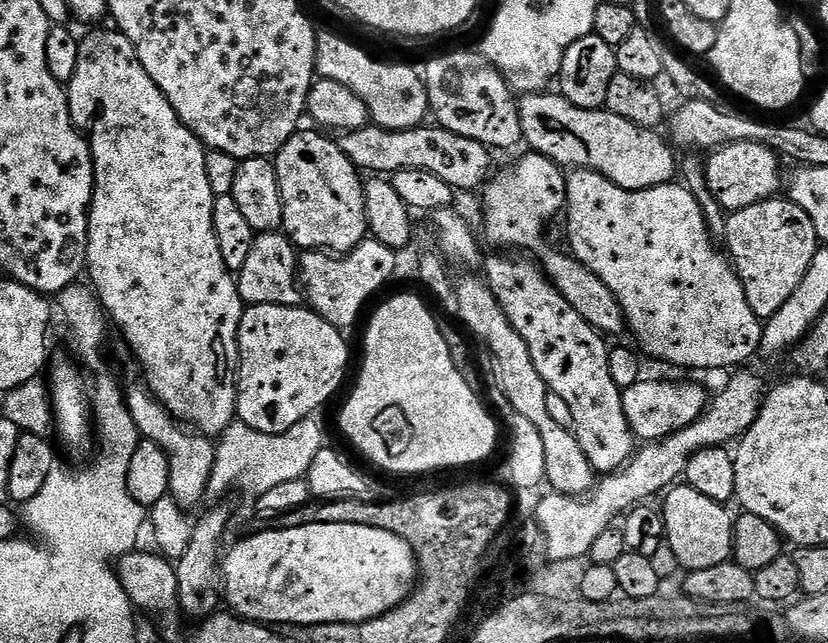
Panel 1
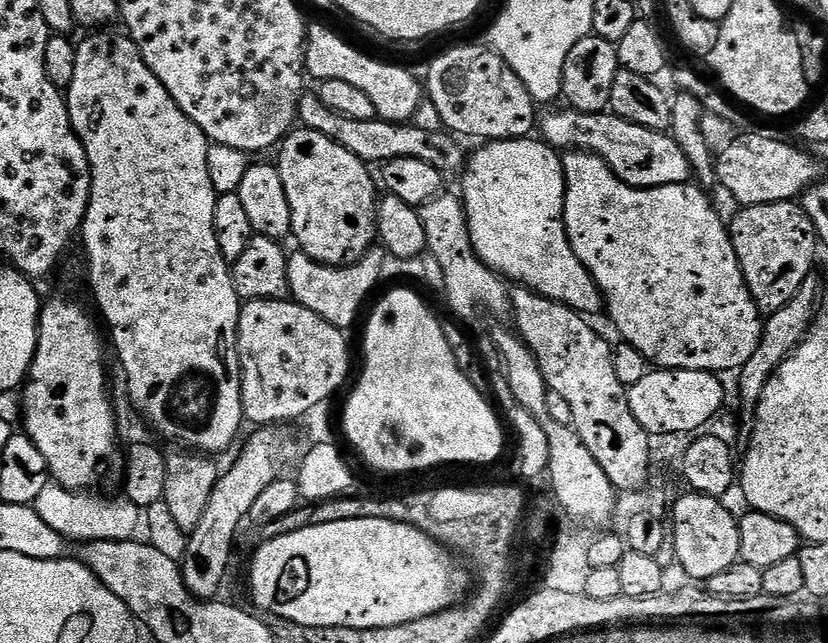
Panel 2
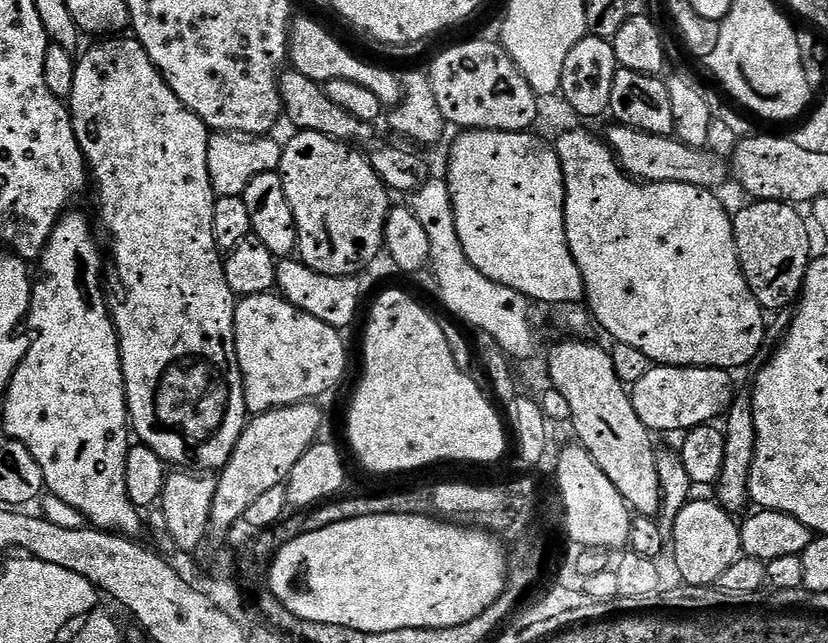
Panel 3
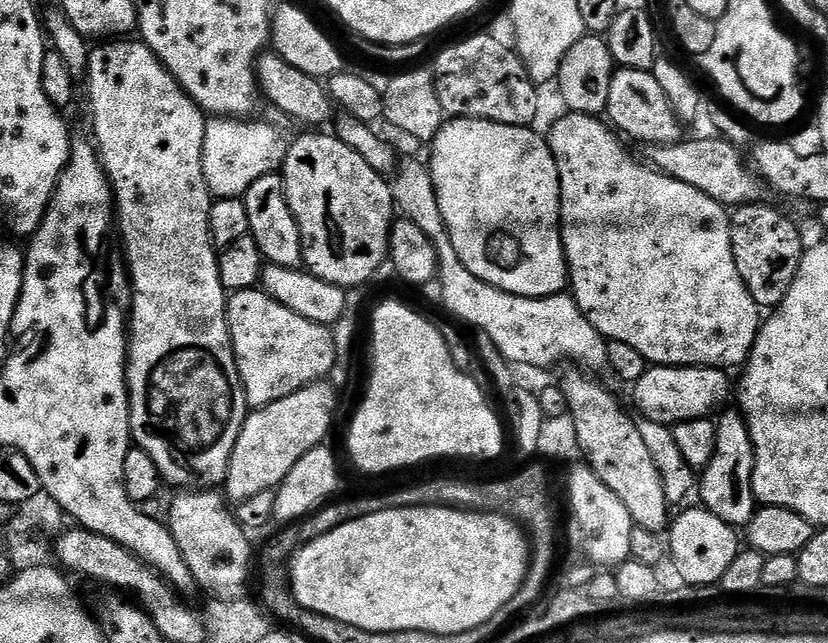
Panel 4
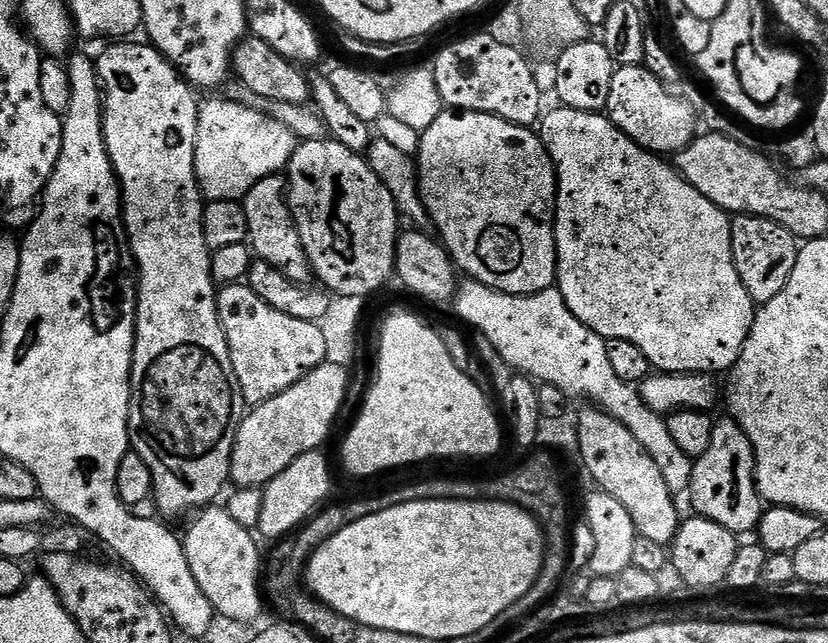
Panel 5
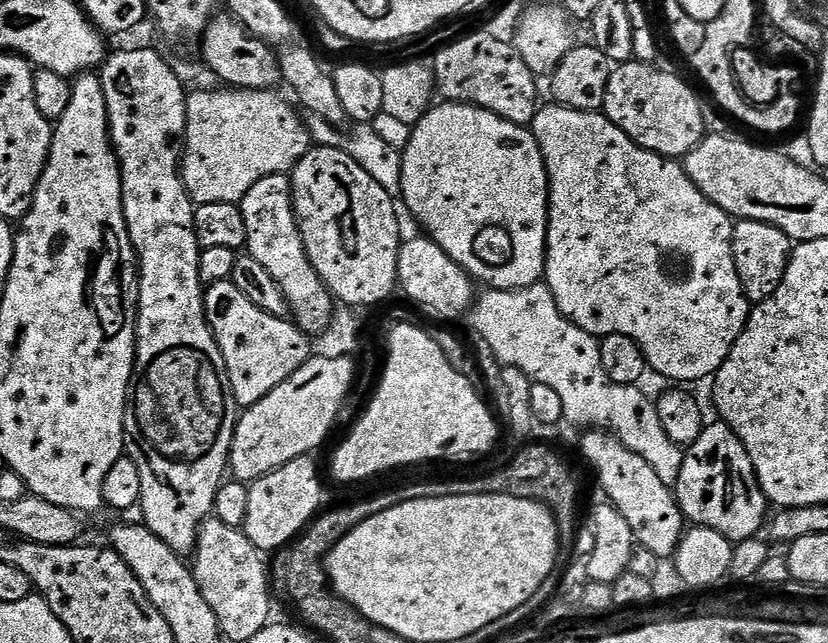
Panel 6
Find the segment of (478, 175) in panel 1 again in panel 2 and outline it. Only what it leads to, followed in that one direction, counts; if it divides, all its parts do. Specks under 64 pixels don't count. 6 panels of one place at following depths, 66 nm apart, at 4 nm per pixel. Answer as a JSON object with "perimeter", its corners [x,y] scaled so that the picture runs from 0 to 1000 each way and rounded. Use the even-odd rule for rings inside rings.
{"perimeter":[[[367,146],[362,151],[361,191],[368,199],[394,208],[394,215],[408,221],[408,227],[423,233],[446,258],[453,258],[453,255],[463,258],[469,250],[481,246],[505,246],[508,252],[519,252],[519,258],[524,258],[530,267],[537,271],[551,266],[554,269],[562,260],[563,236],[560,243],[560,230],[556,226],[559,222],[554,216],[547,215],[540,204],[518,205],[506,201],[499,190],[477,193],[458,184],[453,187],[418,184],[394,166],[385,148],[372,148]]]}

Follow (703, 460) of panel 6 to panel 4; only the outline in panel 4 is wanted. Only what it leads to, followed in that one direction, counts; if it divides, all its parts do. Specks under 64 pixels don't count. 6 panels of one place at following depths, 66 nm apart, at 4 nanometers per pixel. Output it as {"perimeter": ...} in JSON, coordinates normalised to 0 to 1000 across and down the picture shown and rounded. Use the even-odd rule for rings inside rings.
{"perimeter":[[[874,638],[865,653],[865,698],[862,712],[848,729],[843,747],[844,782],[867,799],[872,812],[885,818],[901,818],[913,798],[915,779],[908,760],[908,733],[911,731],[911,694],[893,638]]]}

